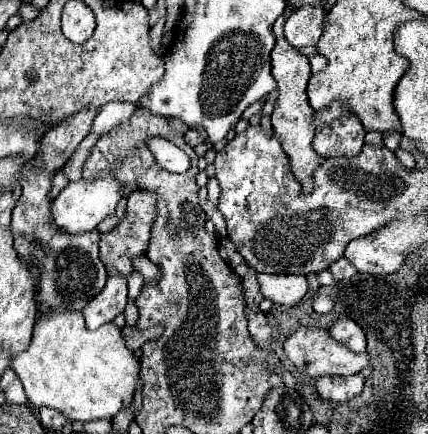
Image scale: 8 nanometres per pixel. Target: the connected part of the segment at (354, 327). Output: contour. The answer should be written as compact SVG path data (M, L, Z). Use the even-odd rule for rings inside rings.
M337 319L331 329L329 329L331 337L337 339L339 343L347 345L351 351L355 353L365 353L365 333L361 331L361 327L353 321L353 319Z

